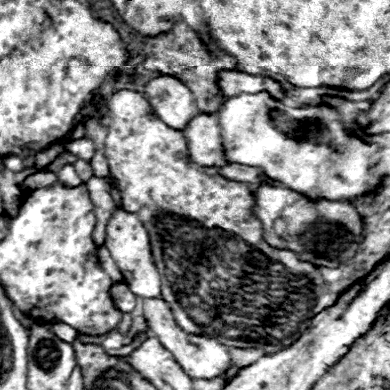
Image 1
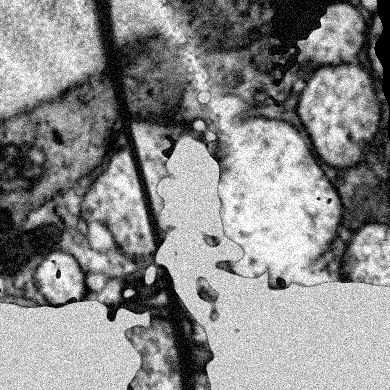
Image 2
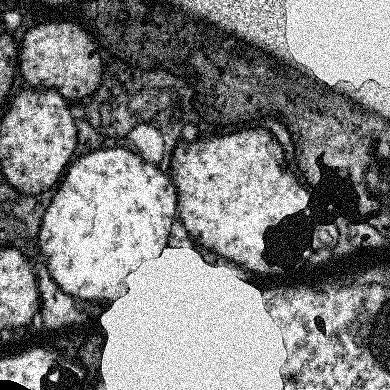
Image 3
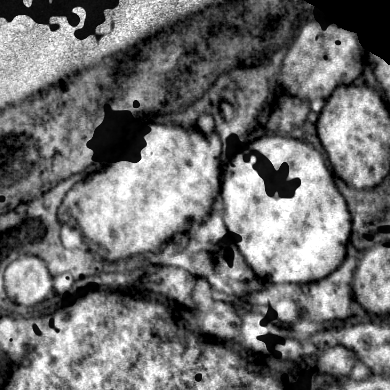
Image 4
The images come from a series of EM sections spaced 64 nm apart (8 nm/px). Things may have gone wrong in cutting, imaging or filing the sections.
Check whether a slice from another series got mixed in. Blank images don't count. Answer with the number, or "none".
1

